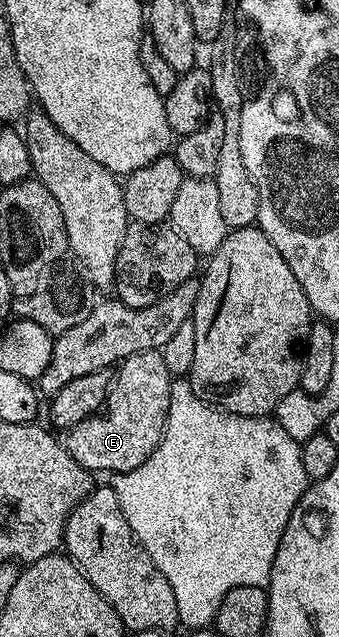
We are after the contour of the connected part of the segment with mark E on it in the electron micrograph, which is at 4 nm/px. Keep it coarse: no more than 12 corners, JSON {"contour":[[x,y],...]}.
{"contour":[[155,350],[120,363],[63,445],[85,470],[139,468],[169,415]]}

